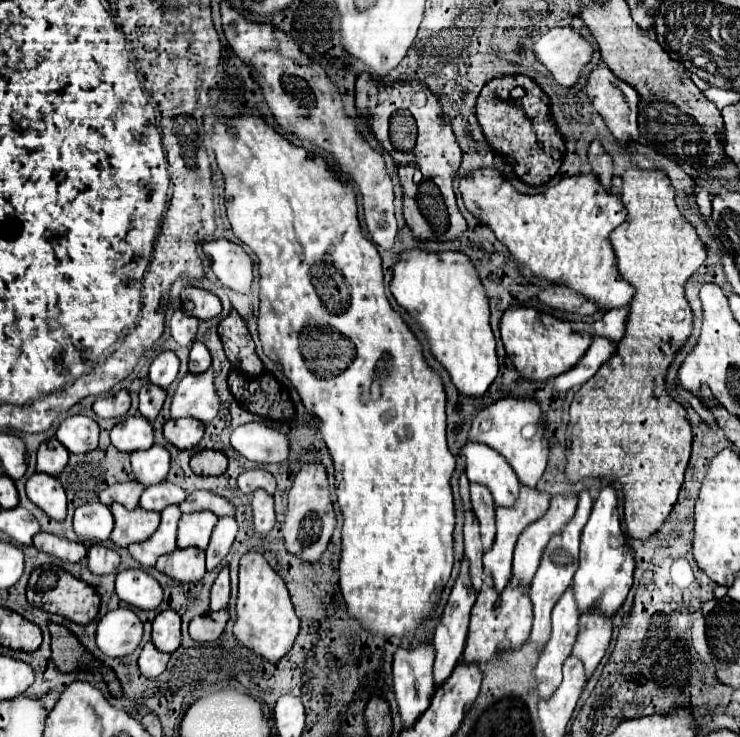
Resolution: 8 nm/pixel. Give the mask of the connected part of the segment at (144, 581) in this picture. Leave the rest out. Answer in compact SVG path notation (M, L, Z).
M122 570L116 576L116 594L120 600L140 608L154 610L162 602L162 586L144 570Z

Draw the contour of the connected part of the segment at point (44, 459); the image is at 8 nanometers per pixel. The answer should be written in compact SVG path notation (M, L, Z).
M50 438L50 440L42 442L40 448L38 448L36 470L58 476L64 470L66 462L68 462L68 454L70 452L56 438Z

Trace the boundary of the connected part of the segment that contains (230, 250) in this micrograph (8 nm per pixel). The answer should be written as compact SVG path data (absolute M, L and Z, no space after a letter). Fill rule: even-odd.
M216 238L202 244L204 254L210 258L212 270L222 284L236 292L250 292L252 260L240 244L226 238Z

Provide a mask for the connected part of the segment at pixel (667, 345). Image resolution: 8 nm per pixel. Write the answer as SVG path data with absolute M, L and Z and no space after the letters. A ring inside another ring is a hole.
M630 168L626 170L622 182L622 200L628 210L628 218L610 234L610 240L616 252L618 270L624 280L636 286L636 294L630 302L626 336L618 344L618 354L574 394L570 406L570 424L566 430L566 438L572 438L566 452L566 476L572 482L582 480L584 476L608 476L612 480L618 480L624 490L628 536L646 540L664 524L672 512L690 458L690 422L686 418L684 406L676 402L666 390L666 372L678 350L688 342L692 334L694 316L684 296L684 284L706 260L706 246L690 222L676 208L676 192L662 170L648 172Z

